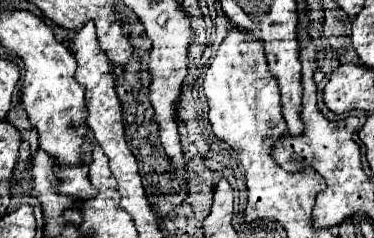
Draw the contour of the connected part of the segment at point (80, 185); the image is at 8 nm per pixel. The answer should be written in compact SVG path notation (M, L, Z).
M58 170L58 178L62 180L62 186L58 186L60 194L74 198L90 198L96 194L88 182L88 170Z

